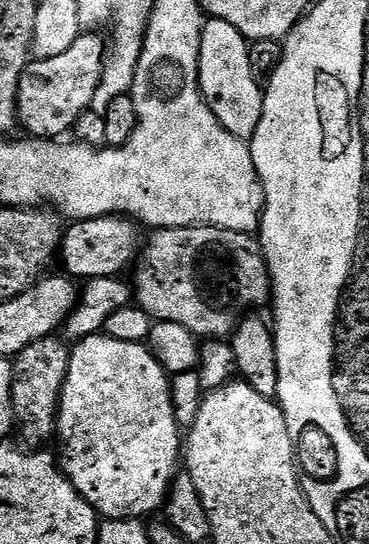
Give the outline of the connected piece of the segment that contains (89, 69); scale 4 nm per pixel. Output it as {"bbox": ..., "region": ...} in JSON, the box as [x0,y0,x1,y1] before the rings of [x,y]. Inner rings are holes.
{"bbox":[17,33,107,140],"region":[[[82,33],[81,37],[59,56],[51,60],[42,58],[30,61],[21,77],[17,93],[17,116],[22,127],[30,130],[37,140],[57,140],[65,134],[81,117],[90,113],[95,92],[105,75],[107,42],[97,34]]]}

